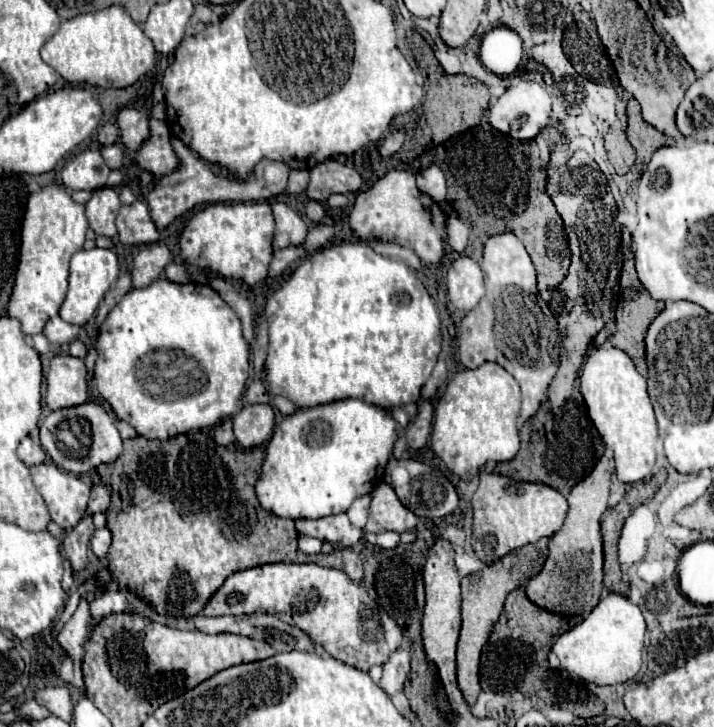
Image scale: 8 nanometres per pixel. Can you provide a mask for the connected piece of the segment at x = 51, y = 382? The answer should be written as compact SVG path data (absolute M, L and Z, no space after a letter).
M54 356L46 378L46 404L50 410L80 406L86 402L86 366L74 356Z

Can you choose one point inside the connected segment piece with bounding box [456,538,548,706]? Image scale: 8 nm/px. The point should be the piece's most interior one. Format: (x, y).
(483, 593)

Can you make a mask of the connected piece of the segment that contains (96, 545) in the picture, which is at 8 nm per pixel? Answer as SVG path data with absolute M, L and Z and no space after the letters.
M100 528L94 532L92 536L92 552L98 556L98 558L104 558L108 554L108 548L110 548L110 530L108 528Z

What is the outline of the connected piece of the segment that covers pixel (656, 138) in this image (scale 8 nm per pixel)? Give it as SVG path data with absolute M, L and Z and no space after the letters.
M630 98L628 102L628 130L626 136L630 140L630 144L636 150L636 168L644 170L652 158L652 154L660 148L660 146L670 146L674 144L674 140L662 132L658 132L654 126L650 126L642 114L640 114L640 104Z

